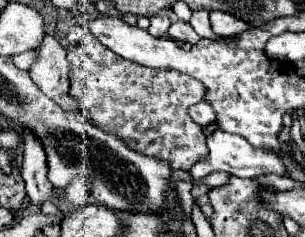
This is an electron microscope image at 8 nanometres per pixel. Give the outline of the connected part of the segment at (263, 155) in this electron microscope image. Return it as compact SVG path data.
M216 129L212 135L208 135L206 145L208 145L208 155L204 155L204 159L200 159L200 163L196 163L190 169L192 179L200 179L200 177L210 175L214 171L226 171L226 173L238 175L238 177L260 177L260 175L266 175L266 173L284 175L284 165L282 165L280 157L274 151L270 151L270 149L254 149L240 135L232 135L232 133L226 133L222 129Z

